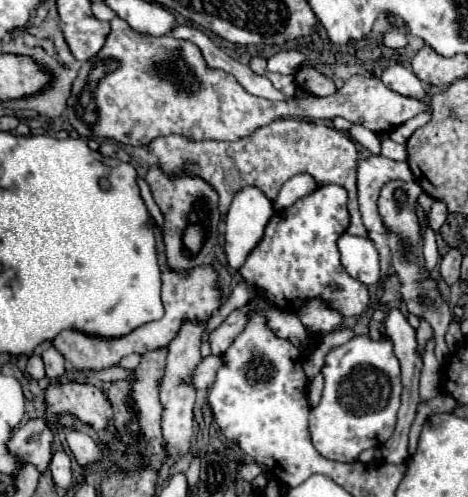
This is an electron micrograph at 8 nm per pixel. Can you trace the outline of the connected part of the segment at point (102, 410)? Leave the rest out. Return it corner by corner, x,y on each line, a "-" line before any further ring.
70,381
70,383
52,383
46,387
44,391
44,405
46,405
46,421
50,425
56,425
58,419
66,413
66,415
74,415
76,419
80,419
82,423
90,425
94,431
104,431
110,427
110,411
112,411
112,405
108,401
108,397
104,395
102,389
90,385
90,383
76,383
76,381

